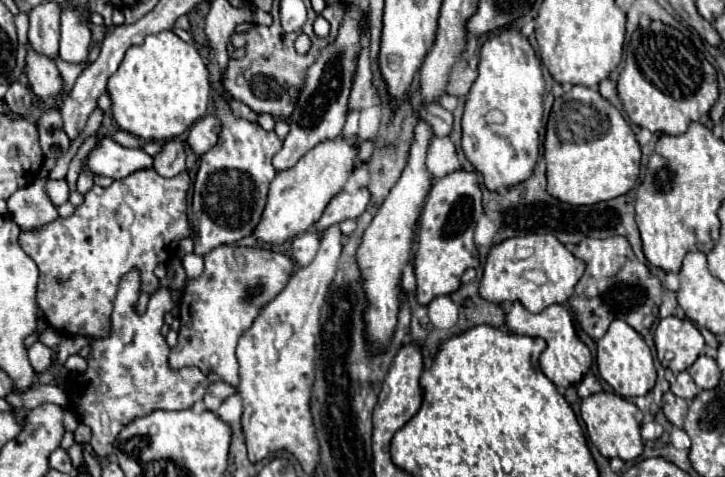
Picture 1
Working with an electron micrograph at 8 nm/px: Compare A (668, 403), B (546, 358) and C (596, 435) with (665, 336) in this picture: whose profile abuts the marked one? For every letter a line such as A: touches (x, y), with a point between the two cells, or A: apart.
A: apart
B: apart
C: apart

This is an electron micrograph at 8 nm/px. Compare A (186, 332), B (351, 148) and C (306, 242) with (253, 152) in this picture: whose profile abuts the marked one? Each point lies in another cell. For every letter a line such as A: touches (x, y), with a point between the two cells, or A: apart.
A: touches (216, 247)
B: touches (265, 203)
C: apart

